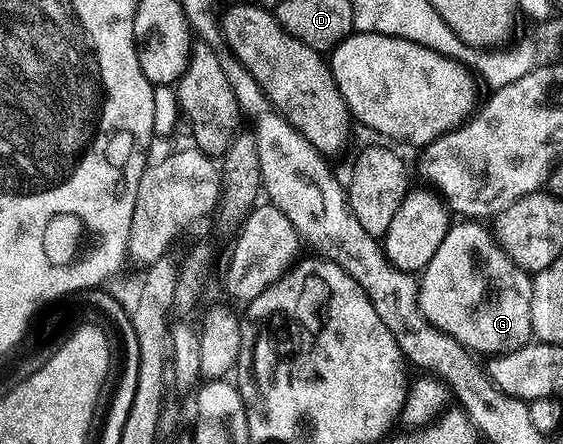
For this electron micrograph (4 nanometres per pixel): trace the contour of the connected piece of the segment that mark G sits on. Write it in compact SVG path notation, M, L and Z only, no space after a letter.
M462 219L451 224L444 243L426 264L418 282L418 306L432 328L451 337L475 355L511 353L532 337L534 282L498 245L485 224Z

